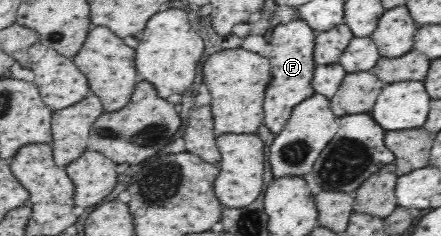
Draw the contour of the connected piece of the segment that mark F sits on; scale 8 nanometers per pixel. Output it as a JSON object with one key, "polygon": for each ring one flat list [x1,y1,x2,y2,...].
{"polygon":[[291,21,287,25,277,25,273,29,271,81,265,91,265,125,275,133,283,131,293,107,313,95,313,89,309,83,313,79,313,69,315,69,315,61,313,61,315,37,316,32,305,21]]}

